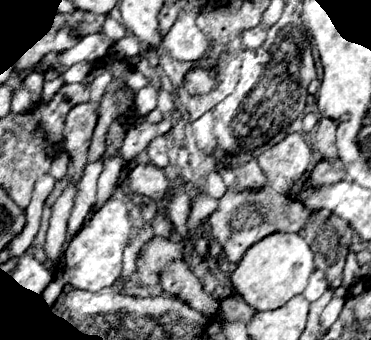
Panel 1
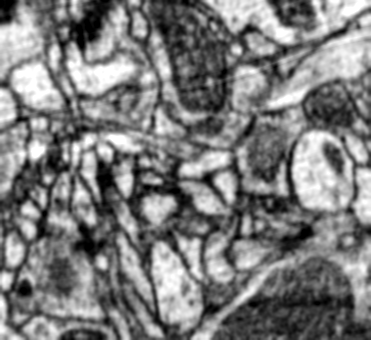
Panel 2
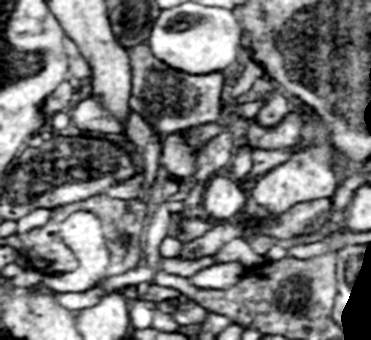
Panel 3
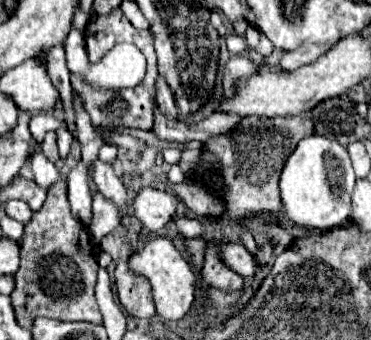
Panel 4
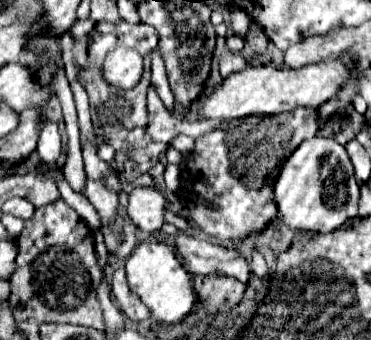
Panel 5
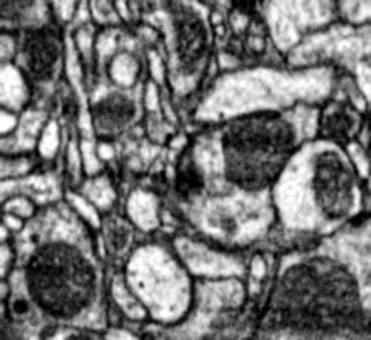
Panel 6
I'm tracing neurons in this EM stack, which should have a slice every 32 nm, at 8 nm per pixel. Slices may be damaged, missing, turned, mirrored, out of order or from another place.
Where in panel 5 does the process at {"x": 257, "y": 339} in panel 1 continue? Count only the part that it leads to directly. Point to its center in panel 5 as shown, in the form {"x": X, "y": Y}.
{"x": 368, "y": 203}

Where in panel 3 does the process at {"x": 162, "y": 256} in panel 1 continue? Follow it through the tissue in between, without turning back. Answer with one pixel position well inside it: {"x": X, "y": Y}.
{"x": 286, "y": 135}

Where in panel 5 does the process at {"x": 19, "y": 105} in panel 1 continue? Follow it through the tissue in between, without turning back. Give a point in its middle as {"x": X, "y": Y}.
{"x": 14, "y": 225}

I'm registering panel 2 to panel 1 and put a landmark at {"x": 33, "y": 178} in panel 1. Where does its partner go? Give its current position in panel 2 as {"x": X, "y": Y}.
{"x": 86, "y": 286}

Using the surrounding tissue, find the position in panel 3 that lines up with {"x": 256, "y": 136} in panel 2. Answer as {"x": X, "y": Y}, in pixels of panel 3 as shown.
{"x": 154, "y": 106}

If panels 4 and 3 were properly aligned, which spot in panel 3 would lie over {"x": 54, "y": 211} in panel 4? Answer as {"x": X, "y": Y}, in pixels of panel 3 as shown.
{"x": 228, "y": 301}

